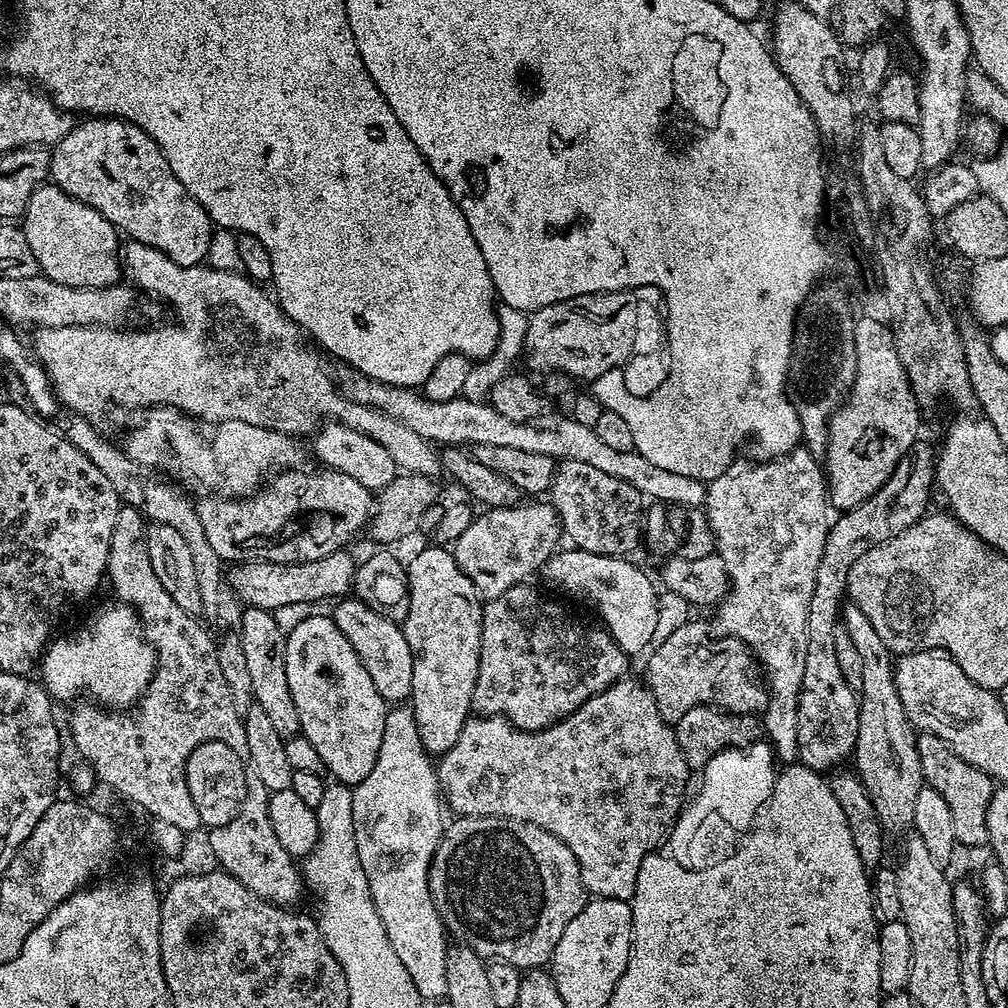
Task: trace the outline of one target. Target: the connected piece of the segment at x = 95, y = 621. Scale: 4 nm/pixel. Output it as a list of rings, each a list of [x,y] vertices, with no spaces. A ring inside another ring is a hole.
[[[111,603],[105,608],[98,609],[77,632],[72,632],[69,636],[57,635],[44,649],[43,657],[38,664],[38,672],[44,675],[42,683],[53,701],[72,699],[75,701],[77,699],[75,696],[79,692],[85,692],[88,695],[85,697],[104,706],[128,706],[124,704],[135,705],[147,692],[152,675],[156,672],[156,652],[144,637],[136,613],[127,604]]]

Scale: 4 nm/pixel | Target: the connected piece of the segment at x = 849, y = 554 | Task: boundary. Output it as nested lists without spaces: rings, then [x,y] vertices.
[[[917,438],[910,450],[902,454],[892,477],[877,492],[870,494],[866,502],[841,511],[837,515],[840,517],[831,521],[826,534],[814,594],[810,594],[810,610],[806,610],[806,670],[802,670],[802,686],[796,703],[799,763],[821,774],[847,765],[844,763],[853,759],[858,742],[858,692],[842,678],[834,651],[834,626],[842,620],[848,571],[866,550],[874,550],[874,546],[898,538],[902,530],[914,526],[914,522],[926,515],[936,484],[936,458],[934,448],[924,438]]]

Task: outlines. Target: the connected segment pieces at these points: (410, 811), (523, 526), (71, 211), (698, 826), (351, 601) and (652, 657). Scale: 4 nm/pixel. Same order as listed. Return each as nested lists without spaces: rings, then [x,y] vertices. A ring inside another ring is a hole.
[[[389,707],[386,730],[382,730],[382,746],[378,746],[378,762],[374,762],[374,770],[370,770],[370,774],[366,774],[366,778],[352,788],[354,842],[358,842],[358,862],[362,862],[362,870],[366,870],[366,882],[370,882],[370,898],[374,898],[382,926],[386,926],[386,938],[390,938],[394,954],[398,954],[402,966],[406,966],[406,974],[410,974],[424,1002],[443,1001],[448,994],[446,954],[450,940],[428,885],[428,871],[446,827],[440,804],[442,808],[438,768],[422,746],[411,707]]]
[[[521,502],[509,508],[489,508],[481,511],[458,538],[451,553],[462,574],[474,582],[476,591],[485,601],[506,594],[515,584],[523,584],[531,572],[545,567],[562,540],[559,514],[551,503]]]
[[[45,182],[34,190],[34,194],[30,194],[30,202],[22,217],[22,227],[26,242],[30,242],[30,250],[34,250],[34,258],[38,258],[40,272],[54,282],[71,288],[108,288],[111,284],[121,283],[122,240],[118,229],[106,218],[102,218],[98,210],[66,194],[58,185]]]
[[[754,742],[745,748],[727,748],[714,754],[714,758],[710,758],[702,770],[704,781],[700,784],[700,793],[687,801],[685,812],[677,816],[672,831],[666,837],[667,855],[686,870],[702,870],[724,859],[737,847],[736,836],[743,837],[756,823],[774,790],[777,775],[778,764],[771,744],[767,742]]]
[[[355,598],[341,599],[331,618],[338,630],[346,634],[346,642],[354,646],[354,654],[358,654],[362,666],[366,666],[366,674],[370,674],[378,694],[382,694],[386,702],[407,701],[412,694],[414,662],[403,627],[397,621],[387,620],[382,614],[370,610],[370,606]]]
[[[690,618],[678,626],[666,642],[655,645],[647,653],[648,665],[644,668],[642,679],[664,720],[680,720],[686,710],[694,710],[694,706],[703,704],[747,716],[762,714],[768,708],[768,689],[758,675],[752,653],[732,636],[715,635],[708,633],[702,621]]]

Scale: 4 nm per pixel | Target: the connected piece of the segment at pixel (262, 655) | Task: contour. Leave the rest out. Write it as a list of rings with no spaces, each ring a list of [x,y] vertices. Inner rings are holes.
[[[245,607],[242,614],[242,650],[246,653],[246,670],[250,670],[252,699],[262,714],[268,715],[274,730],[278,730],[284,741],[301,735],[298,706],[294,706],[294,694],[290,694],[290,682],[286,682],[287,641],[287,635],[269,609]]]

